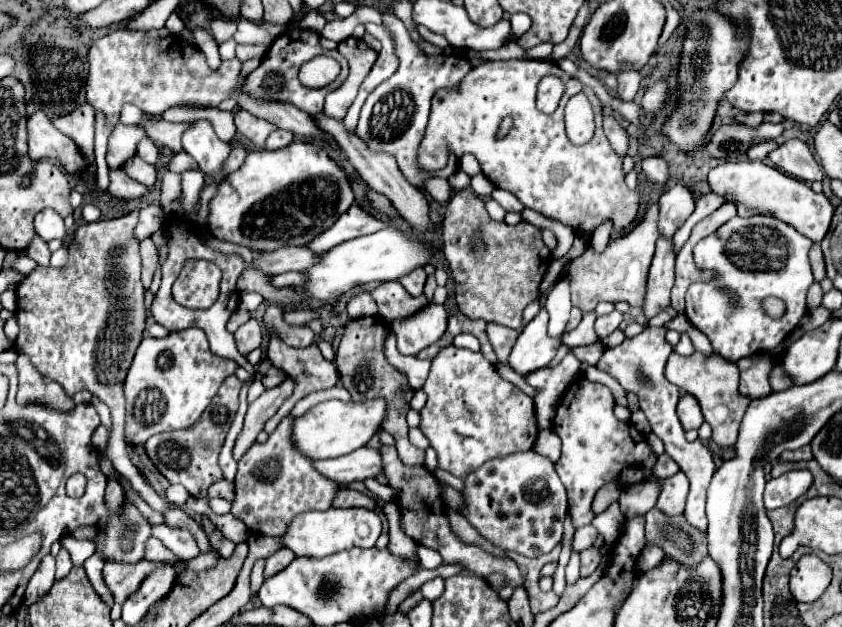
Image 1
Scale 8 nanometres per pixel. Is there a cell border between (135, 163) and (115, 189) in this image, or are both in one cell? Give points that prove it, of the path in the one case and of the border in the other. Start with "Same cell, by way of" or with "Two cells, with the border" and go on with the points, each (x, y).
Two cells, with the border (122, 170), (125, 170), (125, 173), (131, 179), (135, 179), (135, 181), (150, 187), (152, 190)

